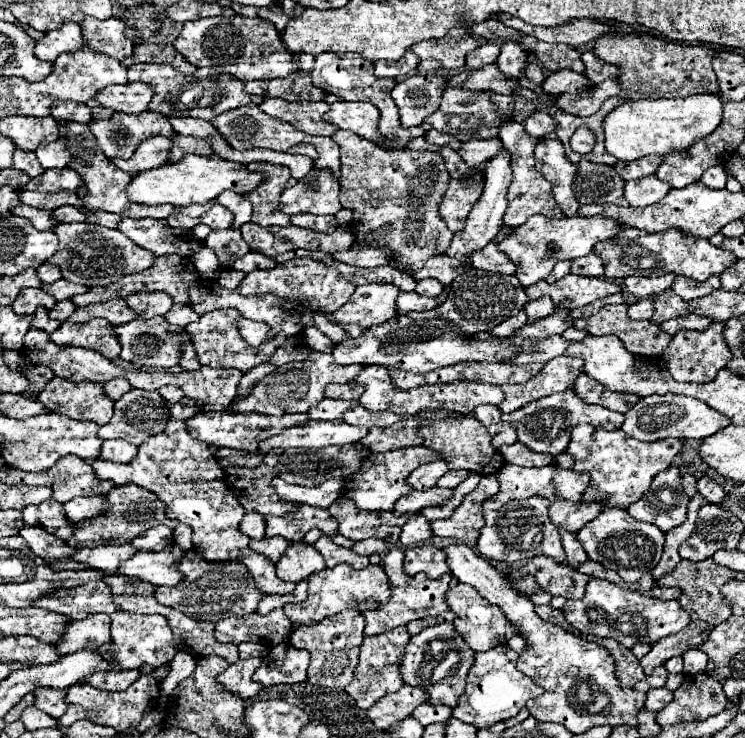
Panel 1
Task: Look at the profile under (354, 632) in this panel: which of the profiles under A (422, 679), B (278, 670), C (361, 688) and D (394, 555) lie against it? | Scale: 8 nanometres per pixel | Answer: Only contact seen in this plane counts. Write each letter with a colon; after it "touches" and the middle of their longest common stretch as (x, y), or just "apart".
A: apart
B: touches (307, 652)
C: touches (357, 663)
D: touches (364, 624)

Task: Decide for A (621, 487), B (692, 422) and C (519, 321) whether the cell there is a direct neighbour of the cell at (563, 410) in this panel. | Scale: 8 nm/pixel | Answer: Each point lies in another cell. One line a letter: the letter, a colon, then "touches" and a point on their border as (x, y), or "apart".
A: touches (589, 424)
B: touches (623, 421)
C: apart

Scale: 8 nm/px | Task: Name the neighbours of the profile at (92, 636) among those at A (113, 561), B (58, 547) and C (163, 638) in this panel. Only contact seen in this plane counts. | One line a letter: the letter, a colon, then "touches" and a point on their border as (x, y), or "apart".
A: apart
B: apart
C: touches (110, 628)

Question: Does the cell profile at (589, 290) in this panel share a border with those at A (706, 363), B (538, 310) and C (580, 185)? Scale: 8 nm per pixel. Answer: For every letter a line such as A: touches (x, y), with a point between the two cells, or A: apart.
A: apart
B: touches (544, 296)
C: apart

